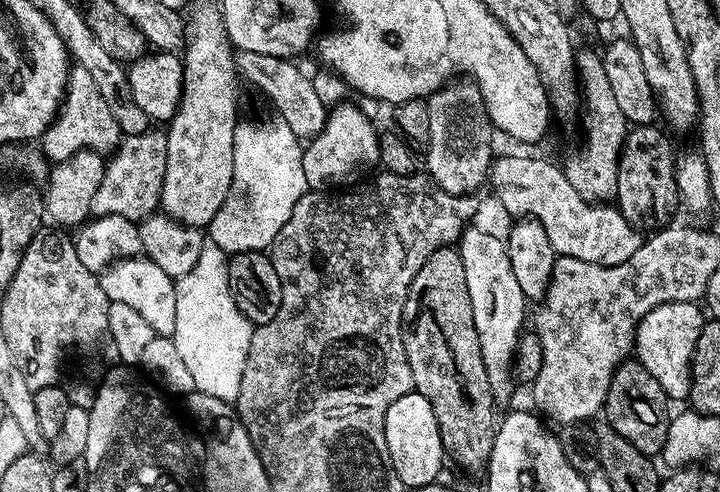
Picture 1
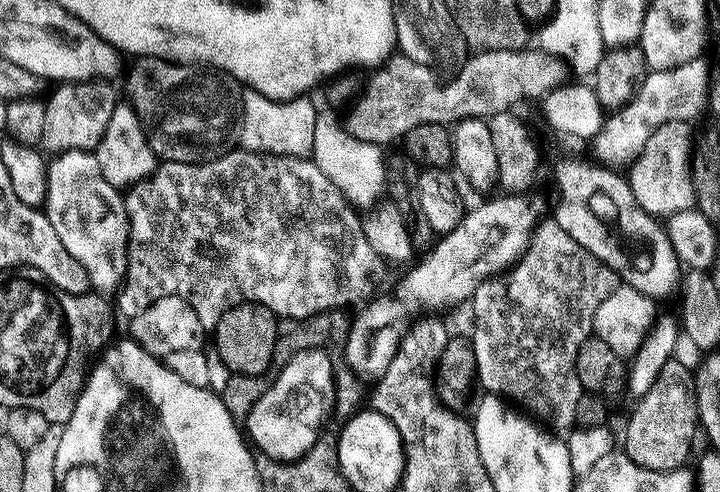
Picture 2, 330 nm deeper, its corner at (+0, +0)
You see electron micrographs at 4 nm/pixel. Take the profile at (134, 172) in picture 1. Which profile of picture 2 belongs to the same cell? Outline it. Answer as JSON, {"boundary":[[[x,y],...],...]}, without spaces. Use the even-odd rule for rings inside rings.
{"boundary":[[[140,58],[133,64],[136,65],[128,76],[126,100],[143,124],[144,131],[148,133],[148,145],[152,147],[156,157],[161,161],[205,164],[233,151],[244,110],[244,93],[240,81],[215,68],[173,64],[170,60]]]}

